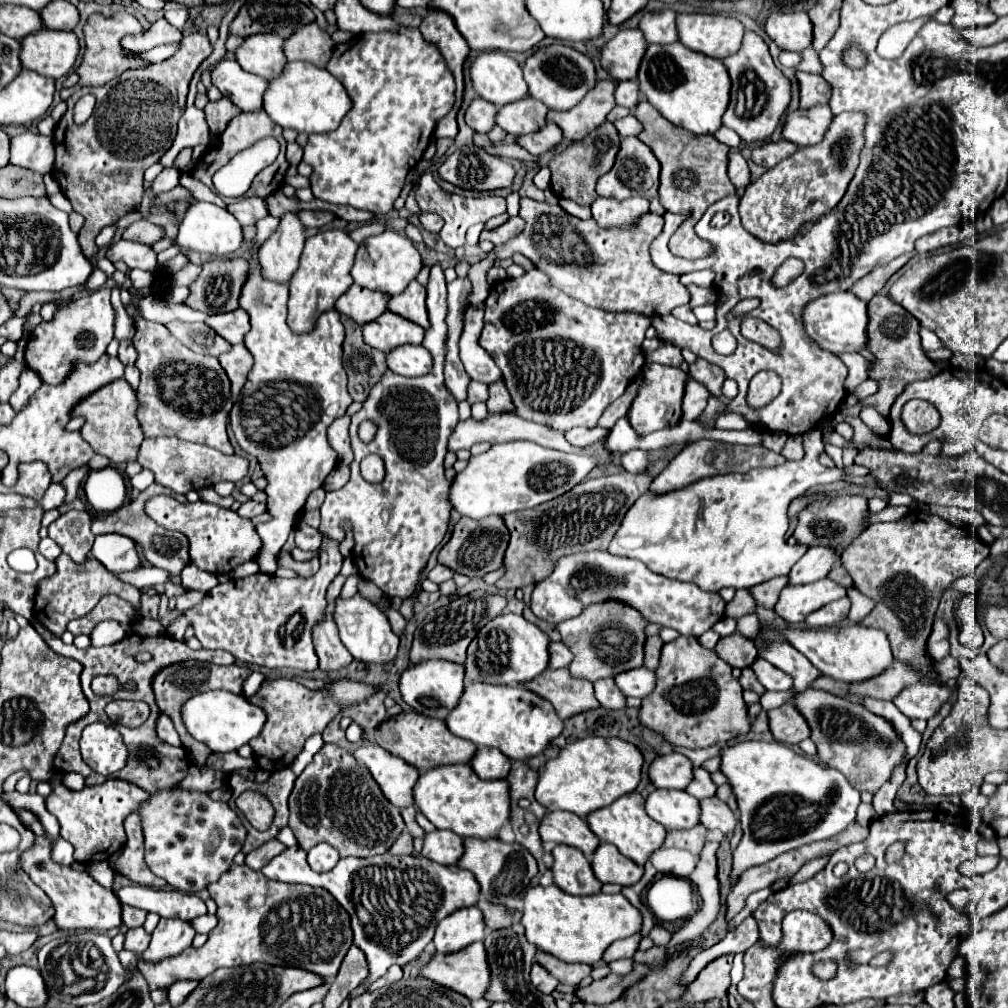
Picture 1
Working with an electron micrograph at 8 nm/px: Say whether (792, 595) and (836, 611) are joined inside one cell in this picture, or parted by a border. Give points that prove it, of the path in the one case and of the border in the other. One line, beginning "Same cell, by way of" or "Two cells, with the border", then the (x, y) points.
Two cells, with the border (804, 622), (809, 614), (816, 612), (819, 608), (823, 608), (829, 602), (847, 597)

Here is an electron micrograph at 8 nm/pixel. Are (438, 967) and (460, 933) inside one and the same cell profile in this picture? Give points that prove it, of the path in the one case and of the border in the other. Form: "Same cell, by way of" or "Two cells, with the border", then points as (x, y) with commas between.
Two cells, with the border (437, 953), (454, 954), (455, 952), (464, 950), (467, 946), (473, 944), (473, 942), (484, 941)

